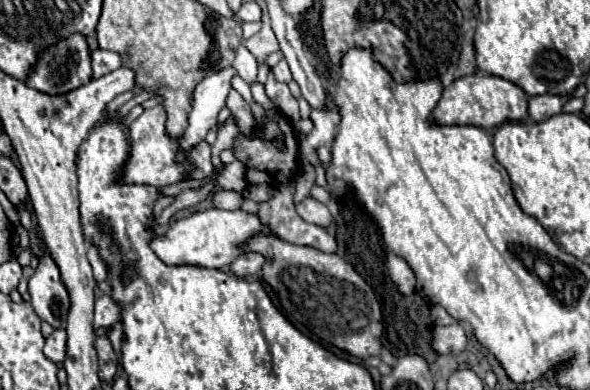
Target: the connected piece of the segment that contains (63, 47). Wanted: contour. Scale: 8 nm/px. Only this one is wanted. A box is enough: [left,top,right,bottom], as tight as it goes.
[26,34,94,96]

